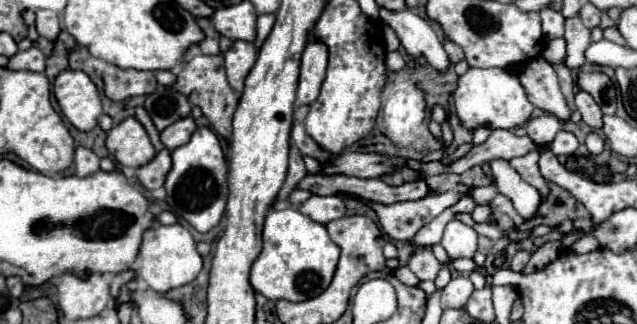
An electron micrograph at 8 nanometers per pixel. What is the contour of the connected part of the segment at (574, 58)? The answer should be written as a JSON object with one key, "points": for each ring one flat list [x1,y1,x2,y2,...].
{"points":[[579,16,575,18,567,18,565,20,565,42,567,42,567,54,563,64,567,68,581,68,587,60,585,60,585,50,591,44,591,30,583,26,583,22,579,20]]}

